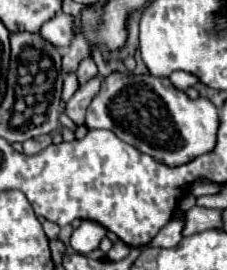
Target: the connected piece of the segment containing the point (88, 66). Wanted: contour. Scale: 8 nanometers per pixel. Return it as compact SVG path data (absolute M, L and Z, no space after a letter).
M86 58L86 60L82 60L80 62L80 68L78 68L78 72L76 72L76 76L78 76L78 84L82 86L82 84L86 84L90 78L94 78L98 74L98 70L96 70L96 64L94 64L94 60L92 58Z

